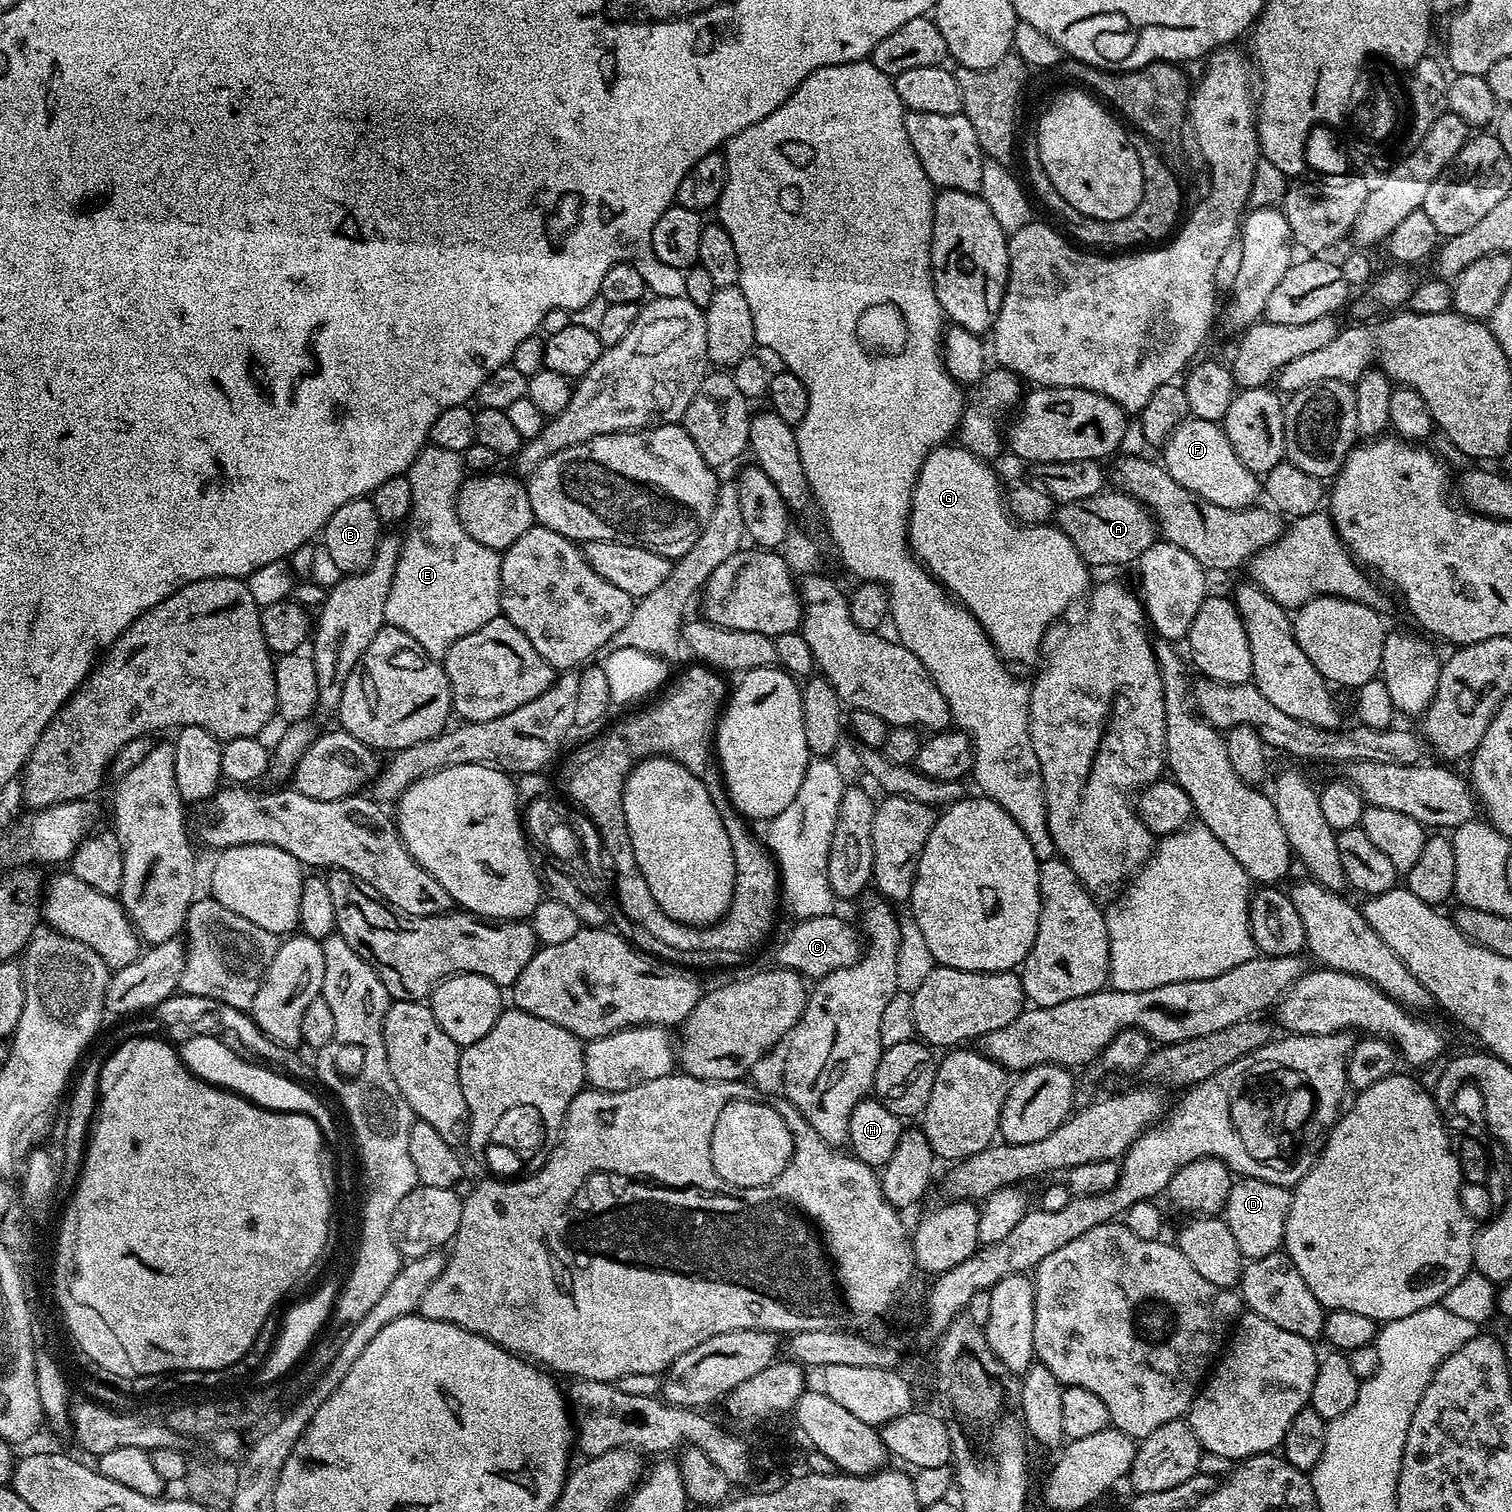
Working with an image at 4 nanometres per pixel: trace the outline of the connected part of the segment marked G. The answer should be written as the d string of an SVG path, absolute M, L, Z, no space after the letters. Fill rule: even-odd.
M948 442L941 447L932 449L928 457L925 458L922 470L916 479L916 489L912 491L912 510L908 514L908 543L911 547L912 555L915 556L916 559L944 585L945 589L947 589L959 603L967 608L969 614L984 627L984 633L991 638L996 651L1000 653L1005 661L1013 662L1012 660L1017 660L1020 664L1032 664L1036 660L1037 663L1038 657L1042 652L1045 632L1069 611L1067 608L1071 606L1072 600L1078 599L1080 595L1083 597L1085 593L1089 591L1089 565L1085 564L1083 558L1078 554L1074 542L1070 542L1070 538L1061 528L1057 528L1051 523L1021 524L1015 519L1010 518L1010 509L1006 503L1006 492L1002 484L1000 488L1000 480L996 477L995 470L991 468L993 465L989 463L989 461L981 460L980 457L973 454L969 448L957 446L955 443L953 444L954 445L952 445L952 442Z

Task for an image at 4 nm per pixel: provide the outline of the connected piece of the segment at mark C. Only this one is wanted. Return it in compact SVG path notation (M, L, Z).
M839 914L800 920L789 930L788 940L781 942L780 949L776 952L775 963L779 965L779 967L788 968L791 972L797 972L799 976L805 978L811 978L811 976L813 976L813 978L828 976L834 970L842 970L860 959L862 955L862 936L857 929L856 932Z

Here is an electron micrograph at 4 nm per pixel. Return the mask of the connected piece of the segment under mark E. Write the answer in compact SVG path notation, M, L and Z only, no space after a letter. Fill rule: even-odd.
M429 443L421 448L416 455L414 461L408 468L406 473L410 482L410 490L412 491L412 511L410 513L410 524L414 527L409 530L408 537L403 537L400 545L400 557L398 564L394 570L394 582L390 586L390 594L386 598L386 614L385 621L391 627L402 630L406 634L410 634L410 638L414 638L414 642L418 642L426 655L433 658L442 658L450 650L450 646L454 646L454 642L458 642L458 638L462 638L466 634L470 634L474 630L478 630L482 626L486 626L486 622L490 622L495 616L501 615L500 610L500 558L501 553L490 546L482 546L474 538L470 538L470 534L466 534L466 530L462 526L462 522L456 516L456 491L460 489L461 484L466 479L466 469L464 466L463 455L454 450L442 450L442 446L434 446Z

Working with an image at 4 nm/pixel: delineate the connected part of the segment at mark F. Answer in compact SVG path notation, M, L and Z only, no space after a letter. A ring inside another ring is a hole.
M1183 420L1167 444L1163 445L1162 452L1164 469L1172 475L1174 482L1198 494L1206 502L1214 502L1214 506L1250 508L1261 499L1261 481L1255 472L1242 466L1238 454L1234 454L1234 446L1230 446L1230 438L1226 438L1223 427L1217 421Z

